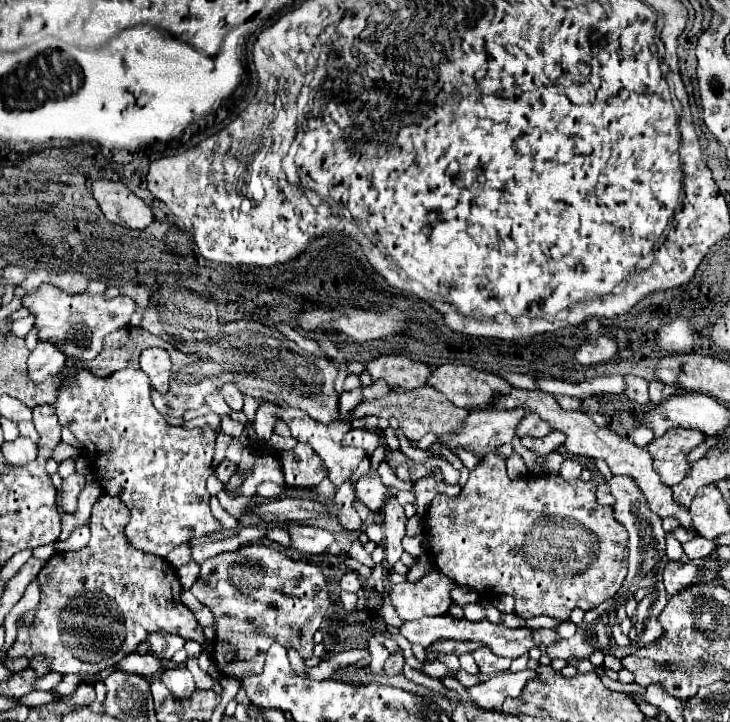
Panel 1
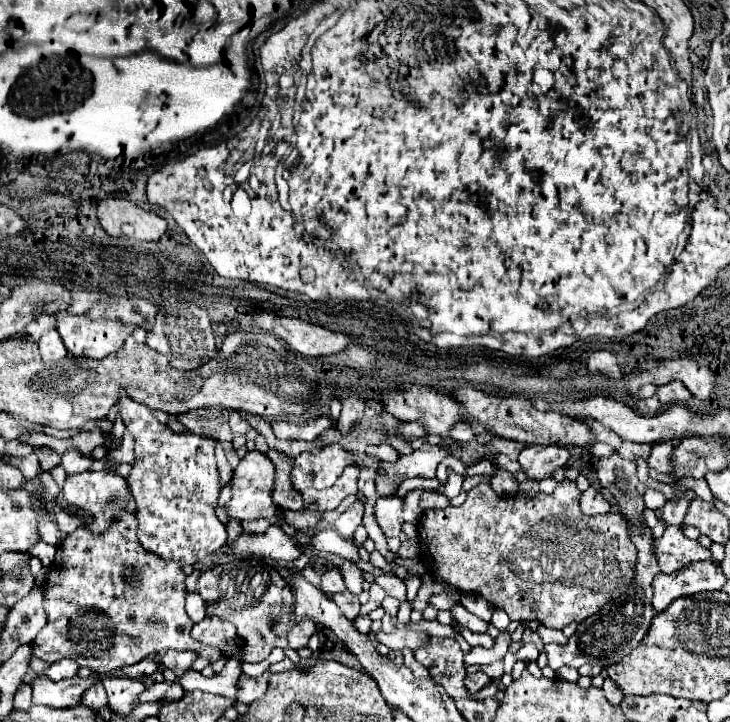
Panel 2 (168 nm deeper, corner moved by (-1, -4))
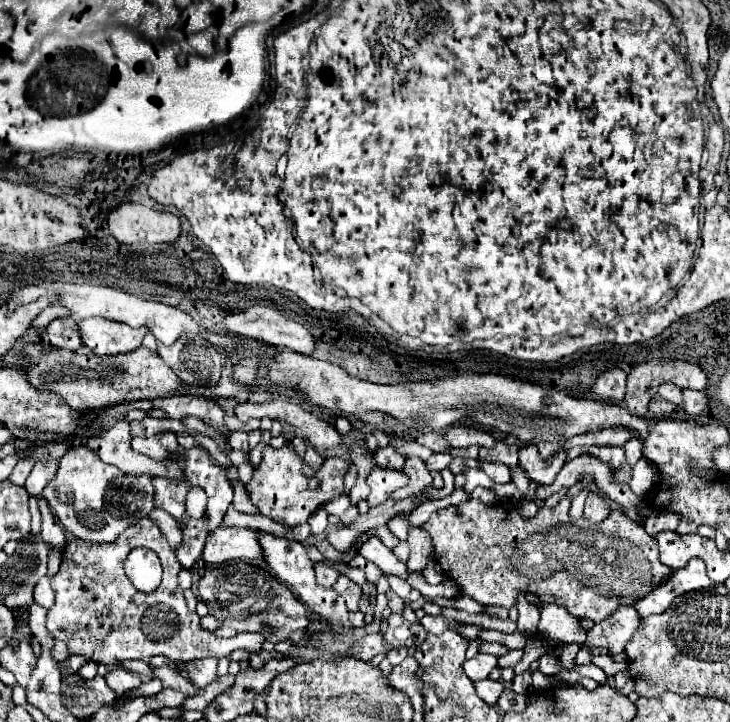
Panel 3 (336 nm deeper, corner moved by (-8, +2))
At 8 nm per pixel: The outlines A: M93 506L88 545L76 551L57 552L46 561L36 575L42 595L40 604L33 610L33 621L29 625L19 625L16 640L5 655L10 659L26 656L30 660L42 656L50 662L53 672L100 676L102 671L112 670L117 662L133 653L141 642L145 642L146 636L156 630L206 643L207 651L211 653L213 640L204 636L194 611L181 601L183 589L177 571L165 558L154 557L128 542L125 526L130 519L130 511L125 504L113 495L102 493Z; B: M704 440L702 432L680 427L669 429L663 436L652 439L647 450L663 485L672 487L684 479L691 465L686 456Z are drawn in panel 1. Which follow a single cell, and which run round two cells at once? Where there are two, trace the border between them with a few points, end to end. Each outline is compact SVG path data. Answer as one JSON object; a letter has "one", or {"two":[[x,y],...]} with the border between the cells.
{"A":"one","B":"one"}

